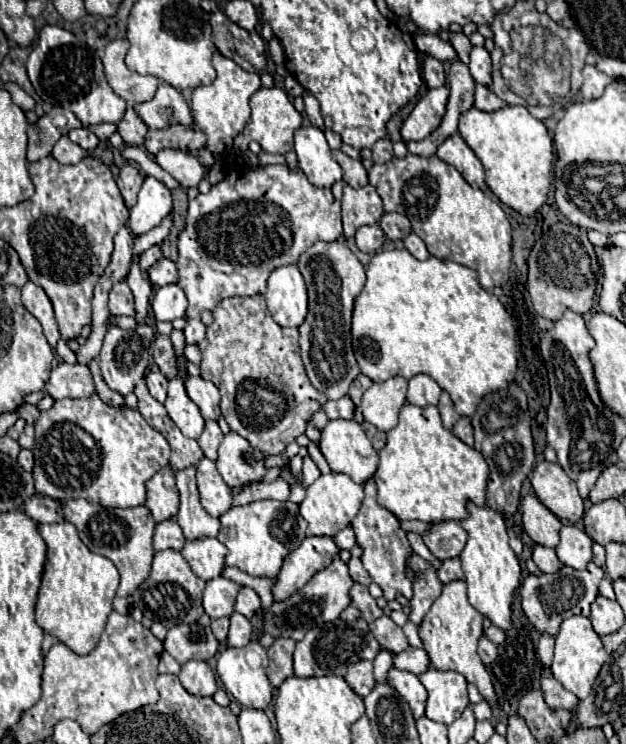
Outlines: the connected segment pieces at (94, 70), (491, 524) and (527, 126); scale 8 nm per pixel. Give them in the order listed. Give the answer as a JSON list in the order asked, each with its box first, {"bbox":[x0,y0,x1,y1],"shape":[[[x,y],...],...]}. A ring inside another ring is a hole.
[{"bbox":[26,26,126,124],"shape":[[[44,26],[40,30],[38,42],[26,60],[26,72],[36,94],[46,104],[72,110],[82,124],[116,124],[126,110],[126,100],[116,96],[108,86],[98,54],[60,26]]]},{"bbox":[460,502,520,630],"shape":[[[468,502],[466,508],[468,508],[468,518],[462,520],[460,526],[468,532],[468,542],[460,560],[468,582],[468,600],[494,626],[508,630],[512,626],[510,604],[520,586],[520,562],[508,544],[506,518],[502,512],[492,510],[488,506],[476,506],[474,502]]]},{"bbox":[458,106,552,216],"shape":[[[506,106],[490,114],[470,108],[460,116],[458,132],[480,158],[486,170],[486,184],[502,204],[522,216],[532,216],[544,206],[552,186],[552,138],[546,126],[532,118],[524,106]]]}]

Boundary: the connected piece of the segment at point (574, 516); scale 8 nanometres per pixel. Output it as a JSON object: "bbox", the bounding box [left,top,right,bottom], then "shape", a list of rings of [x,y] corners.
{"bbox":[530,460,584,524],"shape":[[[548,460],[536,464],[530,482],[540,502],[564,524],[574,524],[582,518],[584,502],[576,484],[566,476],[560,464]]]}

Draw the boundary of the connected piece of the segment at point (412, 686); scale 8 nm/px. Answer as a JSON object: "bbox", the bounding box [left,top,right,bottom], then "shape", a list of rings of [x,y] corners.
{"bbox":[388,668,426,720],"shape":[[[392,668],[388,672],[388,686],[392,686],[410,706],[414,720],[424,716],[424,704],[426,704],[426,688],[418,680],[416,674]]]}

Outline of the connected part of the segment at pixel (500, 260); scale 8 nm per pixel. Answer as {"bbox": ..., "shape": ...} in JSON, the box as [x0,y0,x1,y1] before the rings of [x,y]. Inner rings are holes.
{"bbox":[368,156,512,290],"shape":[[[394,156],[384,164],[374,164],[368,178],[384,202],[384,212],[396,210],[404,214],[432,256],[476,268],[478,282],[486,290],[508,282],[512,228],[501,205],[490,193],[472,188],[456,168],[438,156]]]}

